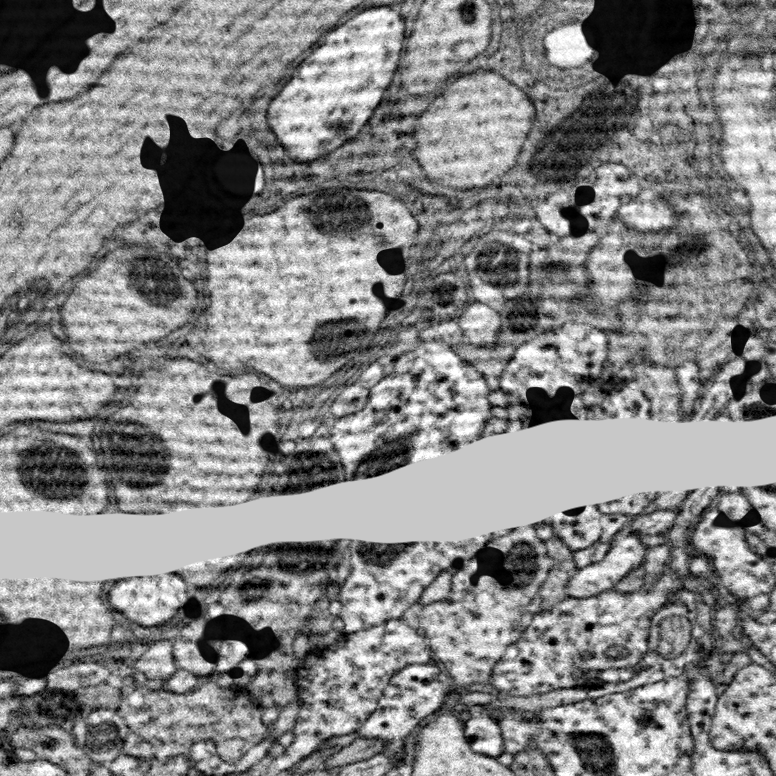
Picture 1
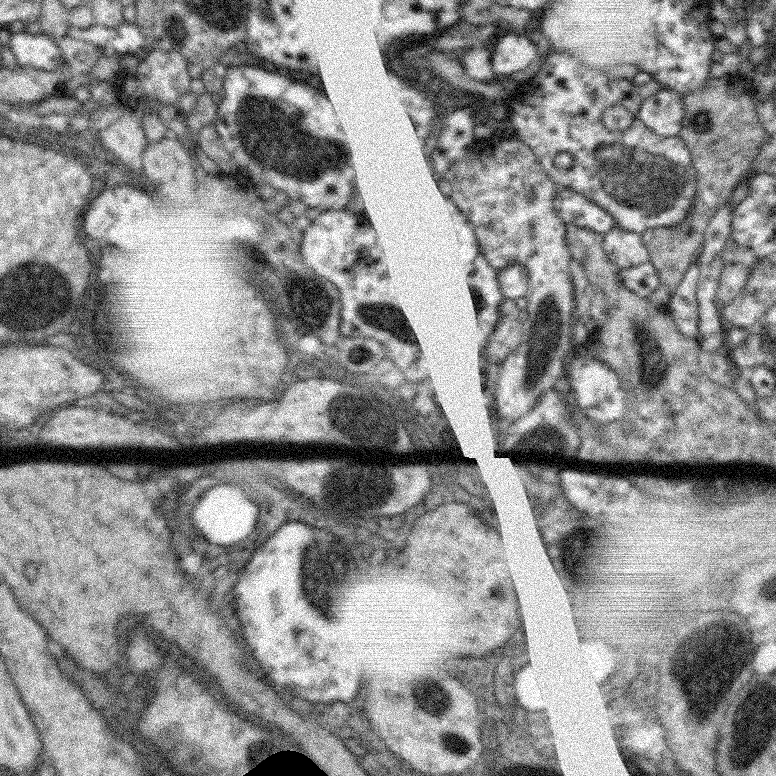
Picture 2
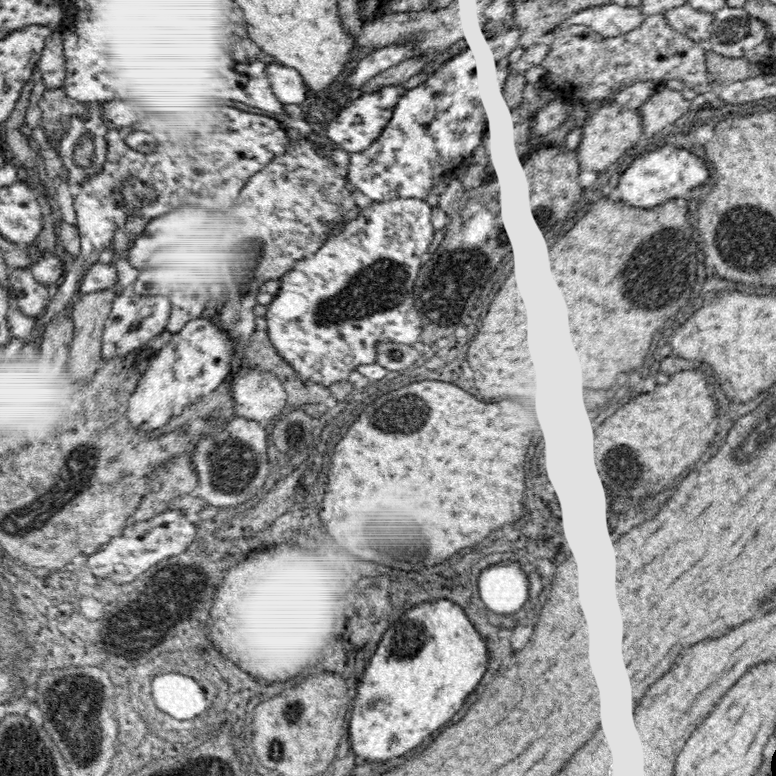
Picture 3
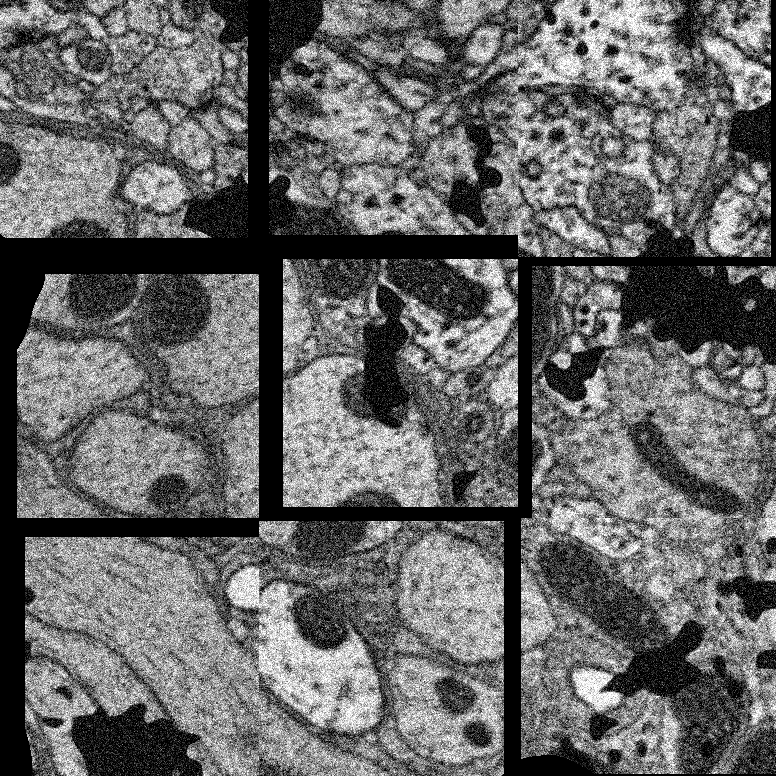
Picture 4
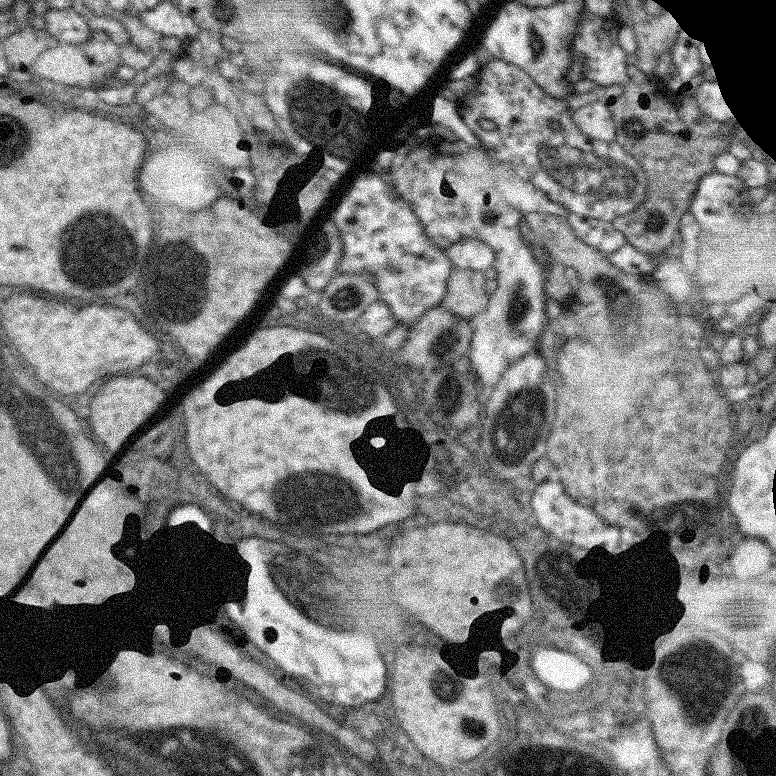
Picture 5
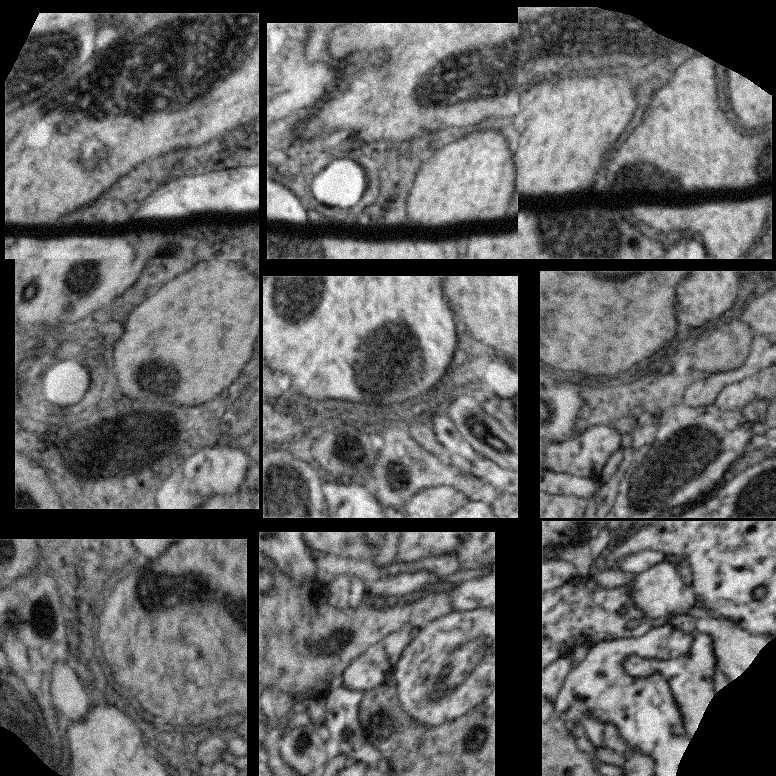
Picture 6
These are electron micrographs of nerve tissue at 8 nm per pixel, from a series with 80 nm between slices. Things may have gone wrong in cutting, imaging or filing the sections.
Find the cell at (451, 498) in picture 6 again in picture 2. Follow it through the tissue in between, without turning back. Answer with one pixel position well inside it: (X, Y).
(508, 335)

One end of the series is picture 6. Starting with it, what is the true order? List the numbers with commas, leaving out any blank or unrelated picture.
6, 5, 2, 4, 3, 1

